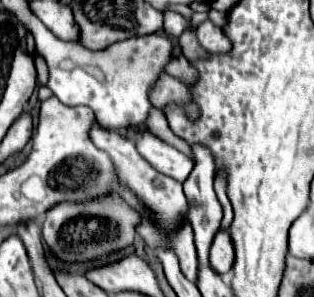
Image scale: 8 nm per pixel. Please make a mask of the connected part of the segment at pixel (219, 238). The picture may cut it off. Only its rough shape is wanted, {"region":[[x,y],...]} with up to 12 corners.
{"region":[[219,231],[211,245],[211,265],[227,273],[235,261],[231,235]]}

